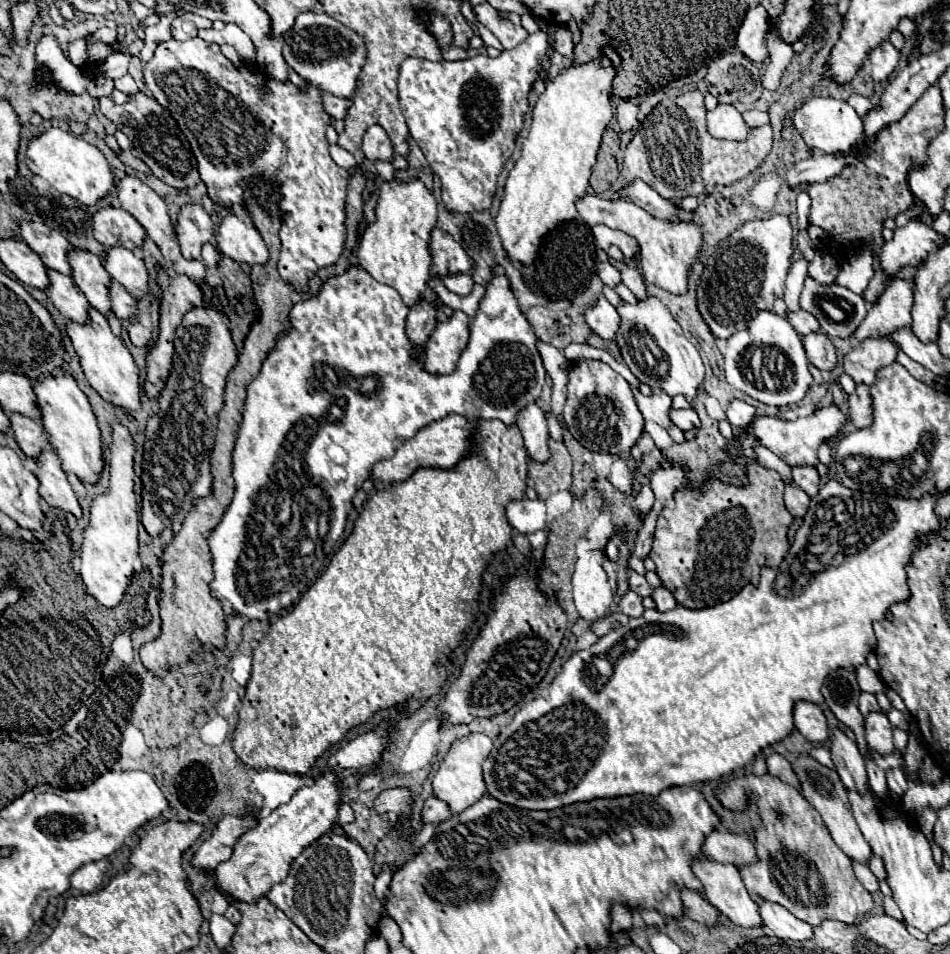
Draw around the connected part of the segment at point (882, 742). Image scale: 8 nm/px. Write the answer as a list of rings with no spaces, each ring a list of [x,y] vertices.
[[[871,712],[865,720],[865,730],[867,730],[867,744],[873,752],[885,756],[895,750],[893,746],[893,730],[885,714],[881,712]]]

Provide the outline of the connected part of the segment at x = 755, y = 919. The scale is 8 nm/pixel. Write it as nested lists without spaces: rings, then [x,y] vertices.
[[[697,860],[693,862],[693,872],[705,886],[705,898],[723,914],[727,916],[733,924],[745,926],[745,928],[759,928],[763,926],[761,914],[759,914],[759,902],[755,896],[751,896],[743,884],[743,878],[739,870],[733,864],[719,864],[713,860]]]

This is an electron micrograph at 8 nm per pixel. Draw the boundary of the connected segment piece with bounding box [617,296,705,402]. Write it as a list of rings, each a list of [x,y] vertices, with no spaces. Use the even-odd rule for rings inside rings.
[[[649,296],[649,300],[639,300],[639,304],[635,304],[635,306],[631,306],[631,304],[627,304],[627,302],[623,302],[623,306],[619,306],[617,308],[619,310],[619,314],[621,314],[621,332],[619,332],[619,340],[617,340],[617,344],[621,346],[621,350],[623,350],[623,356],[625,356],[625,360],[631,364],[633,360],[629,360],[629,346],[627,346],[627,334],[629,332],[633,332],[633,330],[639,330],[639,332],[649,332],[653,338],[655,338],[655,342],[657,342],[657,346],[665,352],[665,356],[669,358],[669,370],[667,370],[667,374],[643,374],[643,370],[639,368],[639,366],[629,366],[635,374],[637,374],[637,378],[643,382],[643,384],[647,384],[647,386],[651,386],[653,390],[663,390],[663,392],[667,392],[669,396],[677,396],[677,394],[681,394],[681,396],[685,396],[689,402],[693,400],[693,396],[697,394],[697,388],[699,388],[699,384],[703,382],[703,376],[705,376],[705,366],[703,366],[703,362],[701,362],[701,356],[699,356],[699,352],[697,352],[697,348],[683,336],[683,330],[681,330],[681,326],[673,320],[673,316],[669,314],[669,310],[657,300],[657,298],[653,298],[653,296]]]

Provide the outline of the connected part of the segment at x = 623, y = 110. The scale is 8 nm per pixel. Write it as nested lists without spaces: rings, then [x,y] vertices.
[[[623,100],[619,106],[617,106],[617,122],[619,122],[619,128],[621,132],[637,132],[639,130],[639,120],[637,120],[637,106],[631,104],[629,100]]]

